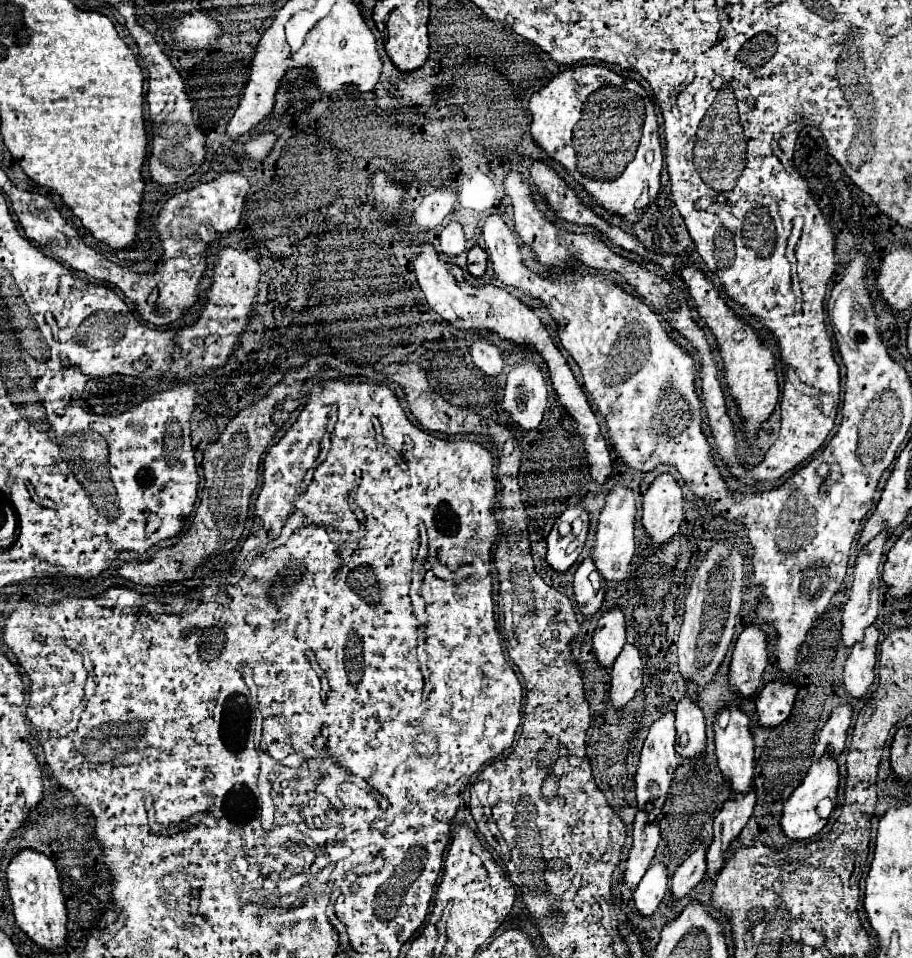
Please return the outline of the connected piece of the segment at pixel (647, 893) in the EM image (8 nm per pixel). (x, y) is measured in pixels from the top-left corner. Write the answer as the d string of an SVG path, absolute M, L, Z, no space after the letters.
M651 863L649 871L643 875L643 881L633 893L637 911L643 917L651 917L667 891L667 869L661 863Z

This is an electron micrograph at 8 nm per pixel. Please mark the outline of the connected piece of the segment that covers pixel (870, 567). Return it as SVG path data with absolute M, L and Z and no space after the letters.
M881 533L879 537L875 537L865 549L865 553L861 553L857 557L855 563L855 579L853 579L853 589L849 595L849 601L843 609L843 621L841 621L841 641L843 645L849 649L853 643L859 643L863 639L863 631L867 627L871 627L877 619L877 609L879 609L879 563L883 557L883 547L885 547L885 535Z

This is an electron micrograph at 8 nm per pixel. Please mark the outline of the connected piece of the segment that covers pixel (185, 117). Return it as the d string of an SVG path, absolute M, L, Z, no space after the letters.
M138 21L129 25L129 33L134 38L139 48L139 57L149 73L149 86L145 97L149 105L151 123L153 127L157 127L151 137L153 145L151 145L151 157L149 157L149 173L151 173L151 179L161 185L179 183L189 175L193 175L205 163L207 135L193 119L193 107L187 95L187 84L183 83L179 71L171 65L171 61L167 59L152 35L142 28Z

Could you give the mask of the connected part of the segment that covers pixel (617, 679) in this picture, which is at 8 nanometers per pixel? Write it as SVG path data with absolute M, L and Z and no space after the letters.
M625 645L621 655L617 657L611 669L611 703L613 707L625 707L633 697L635 691L641 687L643 679L643 663L635 645Z

